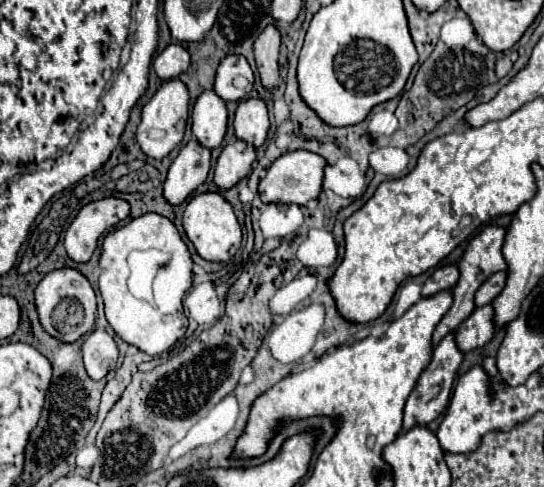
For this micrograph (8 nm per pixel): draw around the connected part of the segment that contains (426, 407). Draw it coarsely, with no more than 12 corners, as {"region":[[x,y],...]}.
{"region":[[454,331],[434,349],[404,409],[404,427],[432,423],[450,401],[464,353]]}

